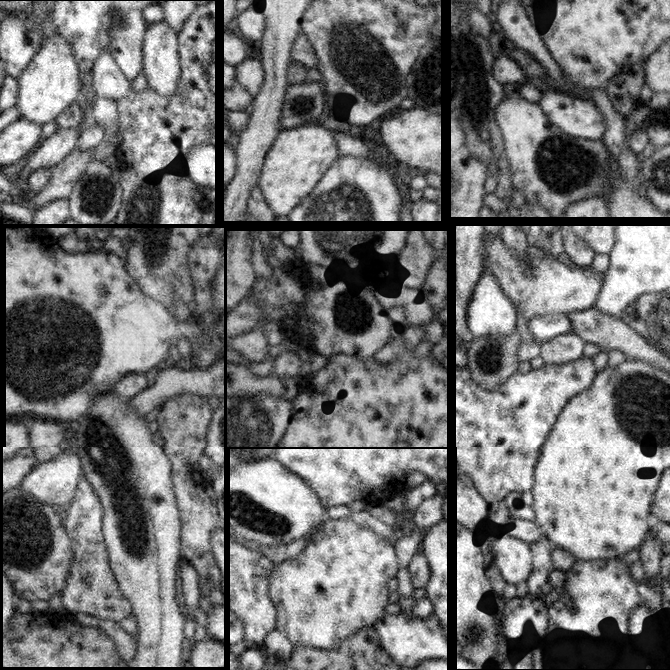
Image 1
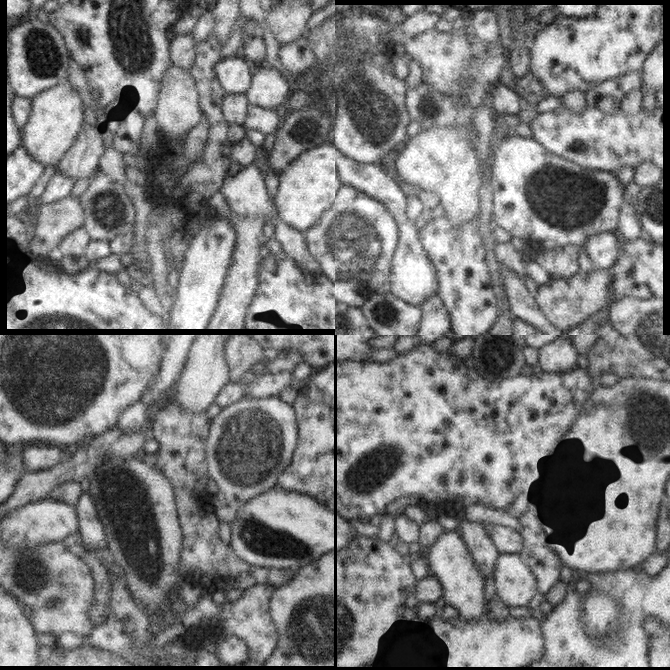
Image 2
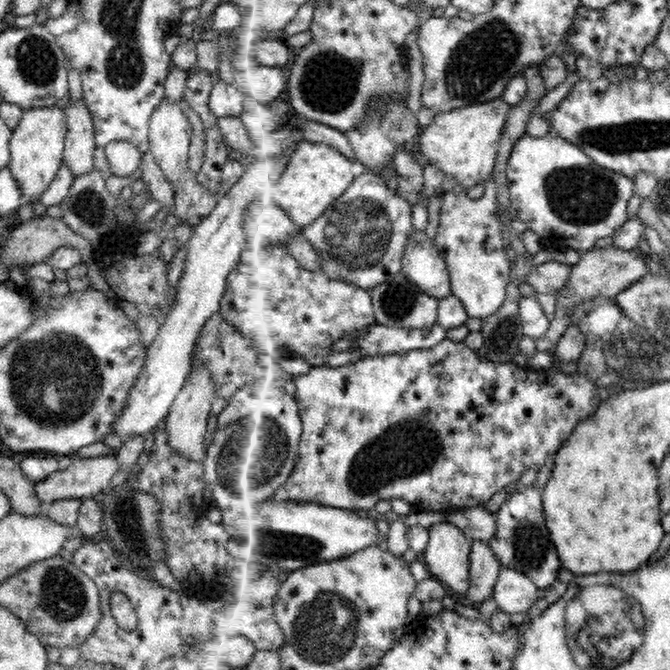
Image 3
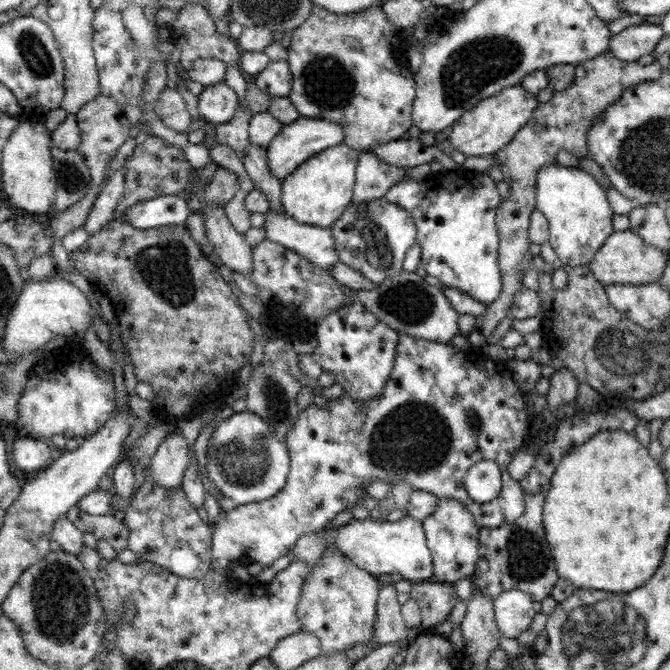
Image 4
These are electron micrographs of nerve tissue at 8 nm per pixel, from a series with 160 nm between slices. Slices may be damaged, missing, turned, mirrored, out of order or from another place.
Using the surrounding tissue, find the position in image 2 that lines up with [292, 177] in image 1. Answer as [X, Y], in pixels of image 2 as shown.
[307, 198]

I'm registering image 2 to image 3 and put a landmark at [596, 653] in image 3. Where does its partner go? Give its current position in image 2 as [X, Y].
[598, 655]

